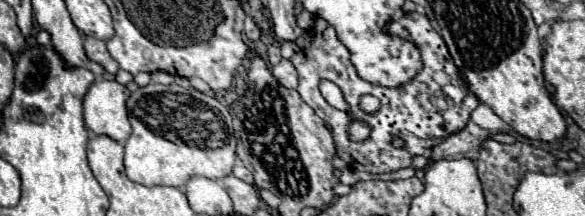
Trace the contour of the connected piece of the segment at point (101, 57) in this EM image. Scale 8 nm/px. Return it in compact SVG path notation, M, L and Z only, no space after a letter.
M86 36L84 38L84 50L86 50L86 56L92 62L102 64L110 74L116 74L120 70L120 66L116 66L116 60L108 54L108 48L106 48L104 40L96 40L92 36Z

